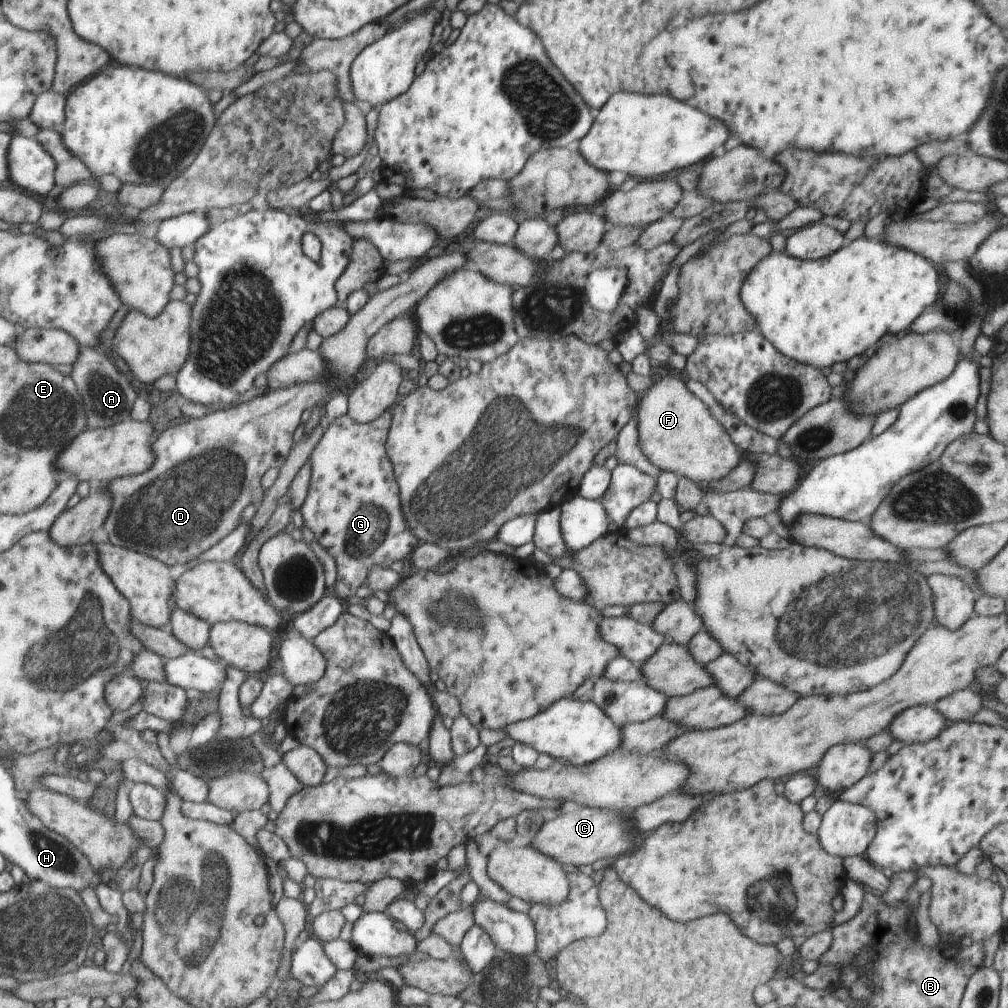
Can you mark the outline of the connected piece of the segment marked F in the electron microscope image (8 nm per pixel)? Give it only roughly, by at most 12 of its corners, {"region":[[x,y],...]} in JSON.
{"region":[[680,378],[658,380],[636,416],[642,452],[694,483],[743,458]]}

